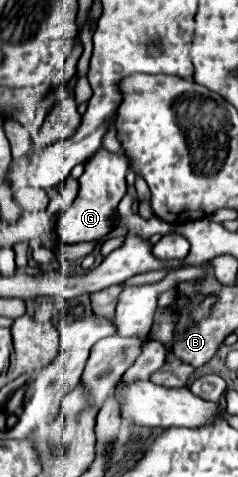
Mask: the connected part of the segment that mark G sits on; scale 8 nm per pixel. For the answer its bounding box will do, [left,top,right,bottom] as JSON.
[57,150,127,244]

